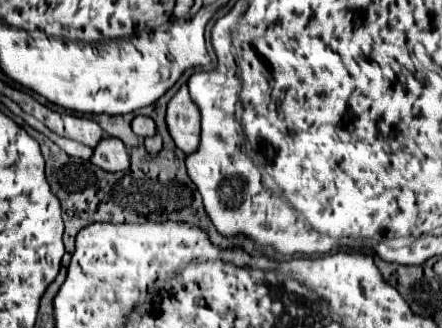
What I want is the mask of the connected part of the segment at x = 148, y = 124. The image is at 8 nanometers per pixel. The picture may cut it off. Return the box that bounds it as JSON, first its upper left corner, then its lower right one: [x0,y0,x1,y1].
[131,116,155,138]

